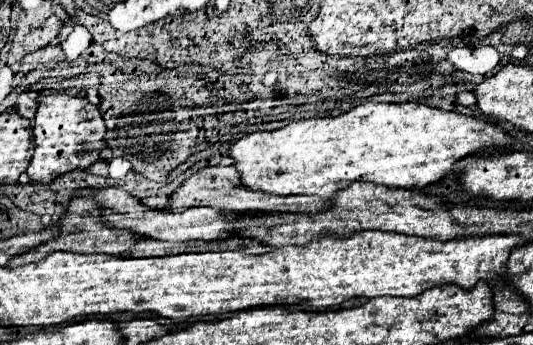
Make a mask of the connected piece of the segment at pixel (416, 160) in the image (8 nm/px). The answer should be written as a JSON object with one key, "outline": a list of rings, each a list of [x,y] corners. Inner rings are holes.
{"outline":[[[364,102],[364,104],[356,106],[354,110],[350,110],[346,114],[340,114],[336,118],[334,116],[328,116],[328,118],[296,120],[296,122],[290,122],[286,128],[276,130],[276,132],[254,132],[254,134],[248,134],[242,140],[238,140],[236,144],[232,144],[230,156],[236,160],[234,166],[242,174],[242,186],[248,188],[248,190],[262,190],[262,192],[268,192],[268,194],[282,194],[282,196],[288,196],[288,194],[314,194],[314,196],[330,198],[334,192],[344,190],[352,182],[372,182],[372,184],[380,184],[380,186],[386,186],[386,188],[426,188],[426,186],[436,184],[436,182],[444,180],[446,176],[450,176],[454,162],[458,162],[458,160],[462,160],[466,156],[478,154],[484,148],[492,148],[492,146],[506,148],[506,146],[512,144],[512,140],[514,138],[506,130],[498,128],[496,124],[492,124],[488,120],[480,120],[476,116],[464,116],[464,114],[458,114],[458,112],[446,112],[446,110],[430,108],[426,104],[416,104],[416,102],[406,102],[406,104],[376,104],[376,102]]]}

